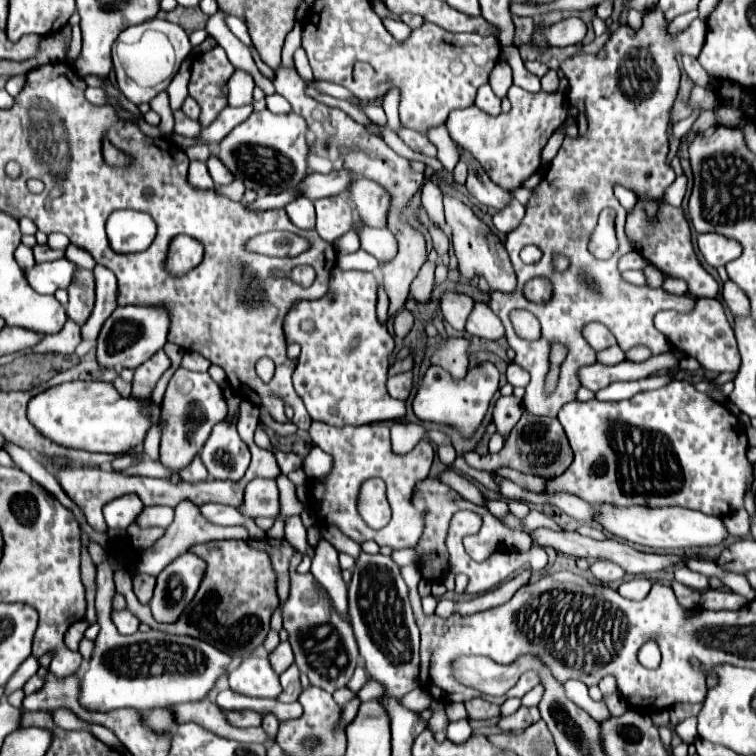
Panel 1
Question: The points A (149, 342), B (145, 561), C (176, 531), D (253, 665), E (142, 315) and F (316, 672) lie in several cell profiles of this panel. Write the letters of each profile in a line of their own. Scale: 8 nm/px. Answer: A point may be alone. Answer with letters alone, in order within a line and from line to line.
A E
B C
D
F

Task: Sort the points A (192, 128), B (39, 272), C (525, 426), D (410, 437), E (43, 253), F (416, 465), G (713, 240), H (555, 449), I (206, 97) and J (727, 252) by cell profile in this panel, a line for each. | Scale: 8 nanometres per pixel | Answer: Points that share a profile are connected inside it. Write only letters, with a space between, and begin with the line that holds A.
A
B
C H
D
E
F
G J
I

